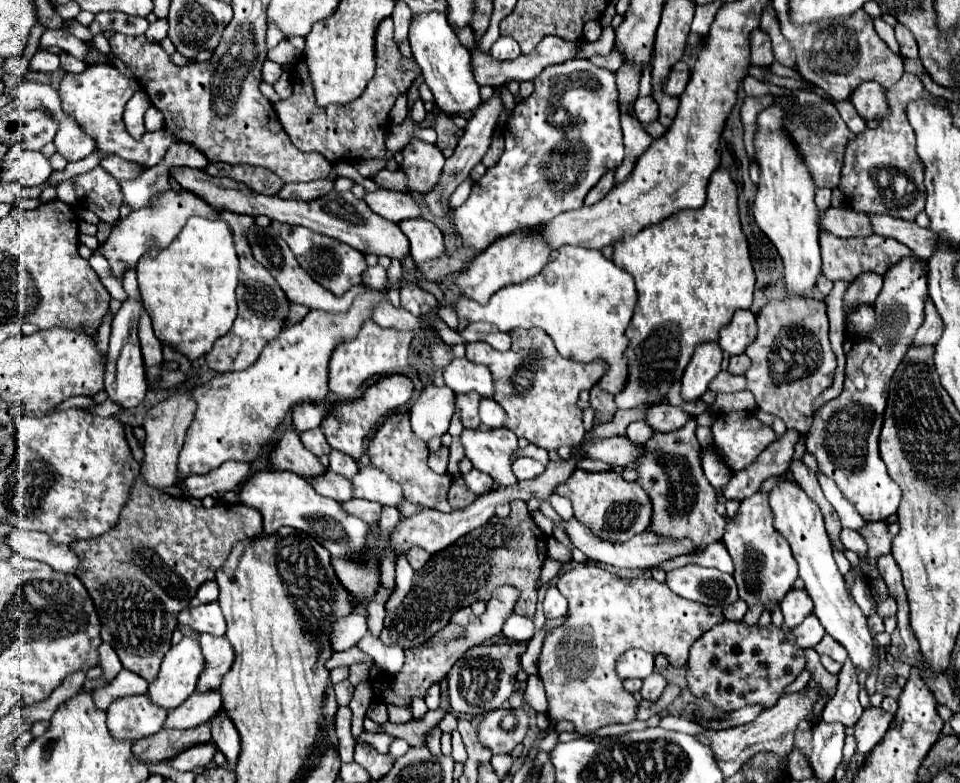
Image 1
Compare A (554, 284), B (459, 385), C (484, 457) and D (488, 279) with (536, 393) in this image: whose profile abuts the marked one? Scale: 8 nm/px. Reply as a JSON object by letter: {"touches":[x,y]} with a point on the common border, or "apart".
{"A":{"touches":[560,353]},"B":{"touches":[489,371]},"C":{"touches":[512,431]},"D":"apart"}

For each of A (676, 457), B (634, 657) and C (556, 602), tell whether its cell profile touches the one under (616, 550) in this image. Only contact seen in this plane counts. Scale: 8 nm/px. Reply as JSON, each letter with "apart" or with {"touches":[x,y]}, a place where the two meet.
{"A":{"touches":[668,538]},"B":"apart","C":"apart"}

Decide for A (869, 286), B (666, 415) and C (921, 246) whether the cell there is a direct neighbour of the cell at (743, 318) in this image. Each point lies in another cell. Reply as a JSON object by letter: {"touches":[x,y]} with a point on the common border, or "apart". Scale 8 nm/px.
{"A":"apart","B":"apart","C":"apart"}

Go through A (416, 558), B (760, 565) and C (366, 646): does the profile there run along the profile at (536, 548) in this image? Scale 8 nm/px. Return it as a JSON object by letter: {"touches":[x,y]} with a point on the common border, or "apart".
{"A":{"touches":[425,563]},"B":"apart","C":{"touches":[390,645]}}

